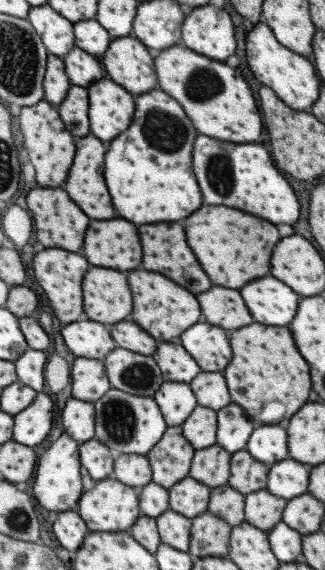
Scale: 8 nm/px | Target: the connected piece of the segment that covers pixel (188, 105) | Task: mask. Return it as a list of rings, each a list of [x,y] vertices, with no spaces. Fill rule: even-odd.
[[[170,47],[153,58],[156,88],[176,99],[198,133],[232,143],[256,141],[262,133],[262,121],[256,109],[256,99],[246,81],[221,61],[190,51],[187,47]]]

